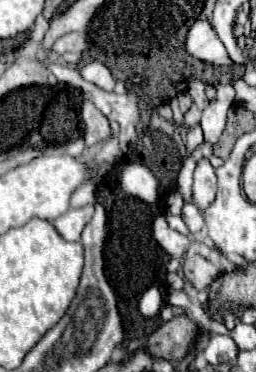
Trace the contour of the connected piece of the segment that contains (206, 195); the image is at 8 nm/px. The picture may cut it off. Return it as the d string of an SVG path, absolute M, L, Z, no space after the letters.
M201 160L195 168L193 180L193 202L201 212L205 212L211 206L211 200L215 200L215 186L217 178L213 166L209 164L209 160Z

